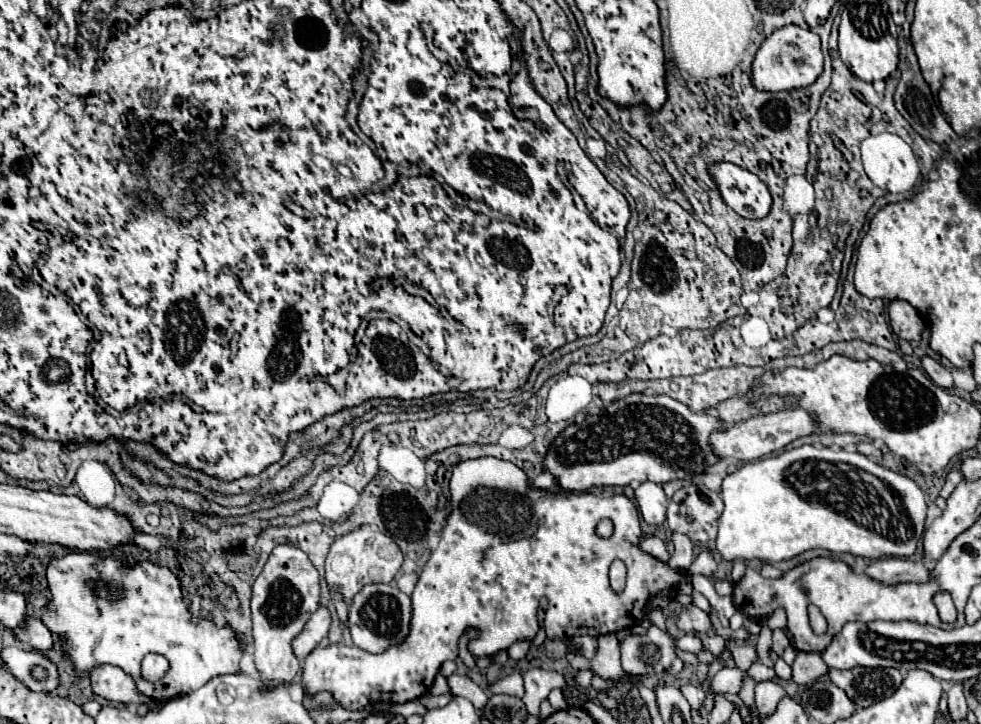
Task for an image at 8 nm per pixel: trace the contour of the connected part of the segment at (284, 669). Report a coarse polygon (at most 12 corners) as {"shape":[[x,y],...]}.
{"shape":[[278,545],[252,589],[262,679],[298,675],[292,639],[320,607],[320,575]]}

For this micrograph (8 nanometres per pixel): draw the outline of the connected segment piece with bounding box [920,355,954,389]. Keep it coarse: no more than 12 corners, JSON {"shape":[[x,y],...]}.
{"shape":[[924,355],[924,371],[936,385],[954,387],[954,379],[946,367]]}

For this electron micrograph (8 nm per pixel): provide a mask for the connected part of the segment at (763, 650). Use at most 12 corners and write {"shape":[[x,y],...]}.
{"shape":[[762,623],[758,635],[760,663],[774,667],[768,657],[772,645],[772,629]]}

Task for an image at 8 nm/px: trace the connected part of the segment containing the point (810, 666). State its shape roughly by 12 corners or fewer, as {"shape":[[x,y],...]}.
{"shape":[[798,653],[792,663],[792,681],[810,685],[828,673],[818,653]]}

